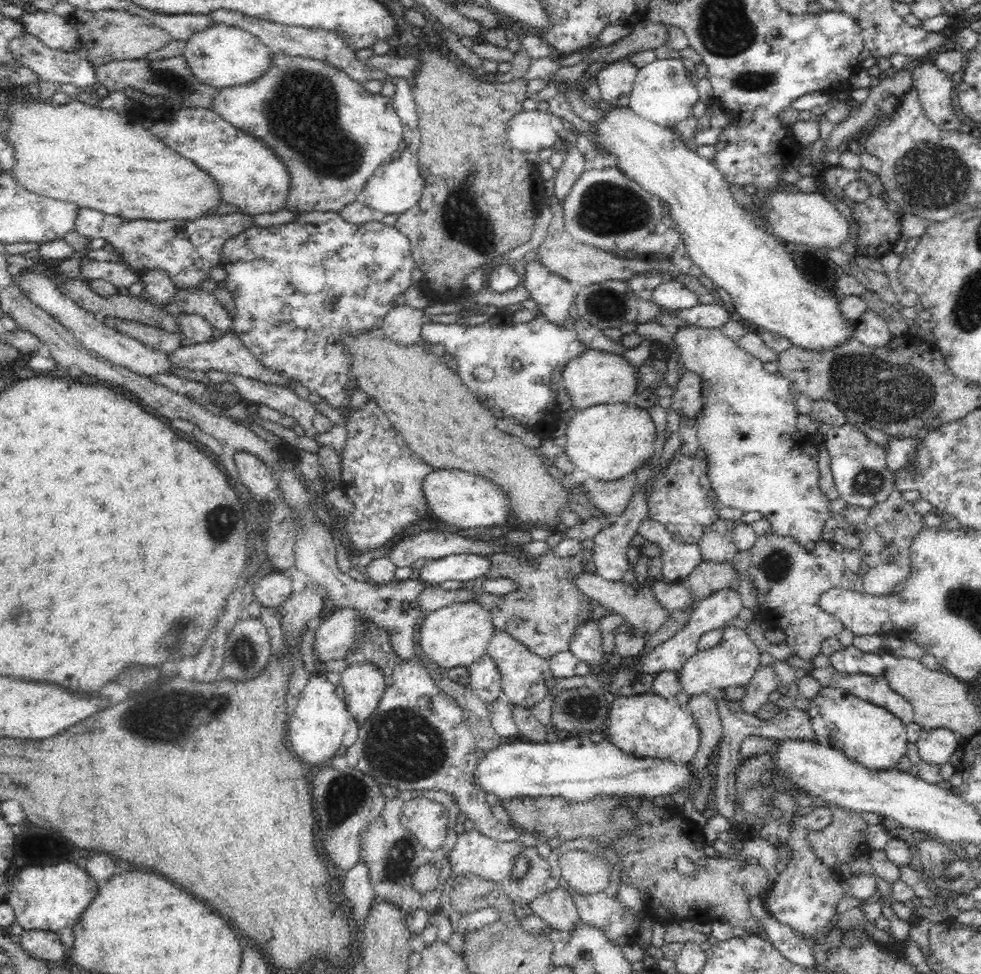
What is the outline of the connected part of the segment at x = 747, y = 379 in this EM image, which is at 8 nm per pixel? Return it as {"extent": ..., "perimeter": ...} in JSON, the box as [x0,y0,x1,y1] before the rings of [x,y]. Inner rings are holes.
{"extent":[674,325,834,550],"perimeter":[[[695,325],[684,326],[684,328],[678,328],[678,331],[674,334],[674,343],[680,349],[682,363],[684,363],[686,371],[698,373],[702,377],[702,395],[704,395],[702,396],[702,403],[704,403],[704,408],[702,408],[702,412],[698,412],[695,418],[695,425],[700,449],[706,455],[708,479],[711,484],[711,490],[715,492],[716,501],[722,506],[736,508],[736,510],[742,510],[742,512],[760,512],[770,522],[770,529],[767,532],[775,532],[779,536],[791,536],[792,538],[796,538],[802,546],[808,550],[812,550],[816,544],[822,541],[820,540],[820,536],[822,536],[824,522],[828,518],[833,518],[834,514],[830,510],[830,502],[832,500],[826,497],[826,494],[822,492],[818,483],[818,480],[820,480],[818,470],[819,454],[816,452],[814,441],[811,440],[811,436],[801,434],[796,425],[799,412],[795,404],[795,398],[790,394],[791,383],[779,374],[770,374],[770,372],[766,371],[764,363],[752,356],[752,354],[745,352],[741,347],[738,347],[737,342],[734,342],[734,340],[727,338],[723,334],[722,329],[702,328]]]}

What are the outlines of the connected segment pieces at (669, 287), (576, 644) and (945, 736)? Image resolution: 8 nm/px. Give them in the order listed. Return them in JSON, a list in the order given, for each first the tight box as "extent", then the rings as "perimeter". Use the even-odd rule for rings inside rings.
[{"extent":[652,279,698,310],"perimeter":[[[674,279],[660,283],[652,298],[657,305],[675,310],[688,310],[698,304],[698,296]]]},{"extent":[569,622,608,671],"perimeter":[[[580,622],[572,632],[569,650],[580,662],[587,662],[596,671],[608,658],[602,649],[601,640],[602,633],[598,629],[598,622]]]},{"extent":[916,729,960,764],"perimeter":[[[948,729],[925,730],[916,740],[921,760],[934,764],[947,762],[956,748],[960,746],[958,737]]]}]

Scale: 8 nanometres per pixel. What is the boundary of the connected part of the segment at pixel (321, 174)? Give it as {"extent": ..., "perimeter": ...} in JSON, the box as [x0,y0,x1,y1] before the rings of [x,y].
{"extent":[212,53,403,214],"perimeter":[[[273,53],[272,66],[254,82],[218,89],[212,109],[230,125],[266,143],[282,159],[290,173],[290,192],[284,208],[295,214],[314,210],[339,213],[356,200],[375,170],[391,161],[403,140],[403,125],[392,98],[366,91],[361,82],[343,70],[315,58]]]}

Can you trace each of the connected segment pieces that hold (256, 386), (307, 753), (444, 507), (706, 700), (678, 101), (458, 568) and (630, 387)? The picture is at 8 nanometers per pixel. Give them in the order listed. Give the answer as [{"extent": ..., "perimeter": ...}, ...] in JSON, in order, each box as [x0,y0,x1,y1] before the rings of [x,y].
[{"extent":[201,369,318,438],"perimeter":[[[210,369],[201,375],[205,381],[214,386],[224,382],[232,383],[238,389],[236,395],[249,405],[266,404],[286,416],[292,416],[305,429],[308,438],[315,438],[317,432],[312,426],[312,417],[318,413],[313,402],[302,399],[287,388],[276,384],[264,384],[251,378],[242,377],[230,372],[220,372]]]},{"extent":[288,673,351,766],"perimeter":[[[313,673],[301,692],[295,711],[289,716],[288,745],[299,760],[312,766],[322,766],[331,761],[342,745],[342,738],[351,720],[346,703],[336,695],[335,687],[326,679],[326,675]]]},{"extent":[422,469,509,530],"perimeter":[[[434,469],[422,481],[422,492],[432,514],[446,524],[458,528],[491,528],[497,525],[507,530],[509,498],[497,484],[461,470]]]},{"extent":[687,693,723,774],"perimeter":[[[711,693],[689,697],[687,706],[697,722],[701,736],[697,753],[689,762],[689,769],[693,774],[700,774],[709,761],[710,750],[719,744],[718,740],[723,734],[723,726]]]},{"extent":[629,58,698,129],"perimeter":[[[681,58],[656,59],[639,68],[629,96],[629,108],[656,125],[675,129],[679,122],[691,116],[692,108],[698,102],[696,79],[684,67]]]},{"extent":[416,554,490,586],"perimeter":[[[451,554],[438,560],[426,561],[416,577],[427,586],[438,586],[446,580],[464,583],[485,575],[490,570],[490,565],[488,555]]]},{"extent":[560,349,639,411],"perimeter":[[[590,349],[570,360],[562,369],[563,381],[560,385],[568,391],[573,408],[577,411],[595,405],[629,403],[630,398],[639,391],[638,368],[615,353]]]}]

